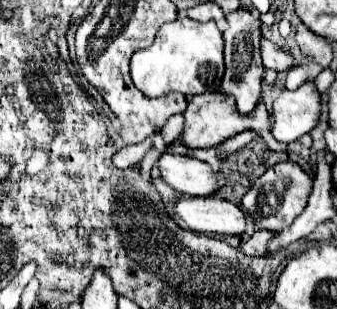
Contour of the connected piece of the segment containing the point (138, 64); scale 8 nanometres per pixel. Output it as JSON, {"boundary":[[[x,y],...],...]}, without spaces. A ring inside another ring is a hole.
{"boundary":[[[189,17],[165,23],[159,29],[153,45],[137,51],[131,59],[131,77],[147,97],[159,97],[167,91],[179,91],[187,97],[219,91],[223,73],[223,35],[215,21],[199,23],[191,21]]]}

